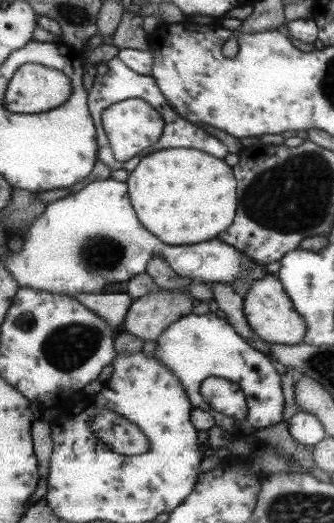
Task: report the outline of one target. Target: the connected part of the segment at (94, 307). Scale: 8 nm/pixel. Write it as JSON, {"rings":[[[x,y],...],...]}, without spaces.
{"rings":[[[125,292],[103,293],[103,294],[77,294],[74,298],[78,299],[83,306],[90,307],[91,312],[96,313],[108,325],[114,328],[116,333],[122,331],[122,325],[133,298]]]}

